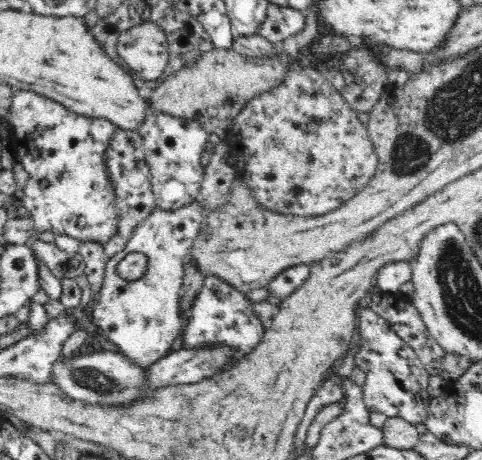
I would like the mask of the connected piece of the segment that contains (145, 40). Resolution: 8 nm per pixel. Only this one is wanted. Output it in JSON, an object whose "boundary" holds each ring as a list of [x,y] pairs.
{"boundary":[[[152,22],[133,26],[120,34],[116,51],[123,59],[123,64],[132,70],[137,81],[155,81],[168,66],[166,35]]]}

